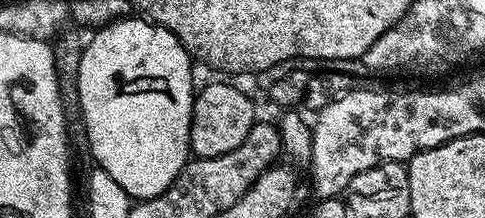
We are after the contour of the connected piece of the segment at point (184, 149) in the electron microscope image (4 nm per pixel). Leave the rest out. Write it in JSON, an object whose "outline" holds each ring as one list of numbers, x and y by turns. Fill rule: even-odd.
{"outline":[[129,17,126,21,117,19,104,28,98,28,88,38,88,45,82,51,77,77,79,112,81,111,81,117,85,120,83,137,87,142,88,152,92,154,92,160,95,162,96,168,107,171,107,175,111,175,111,179,115,179,115,183,119,183,119,187,123,187,128,191,130,198,158,197,160,193,169,189,169,184,185,170,186,164,190,160,189,124,193,122,193,98,195,96,192,67,194,68,191,64,190,55,181,46,181,40,170,29,164,29,160,23,154,23,149,19,146,19,146,21,140,21,137,17]]}

